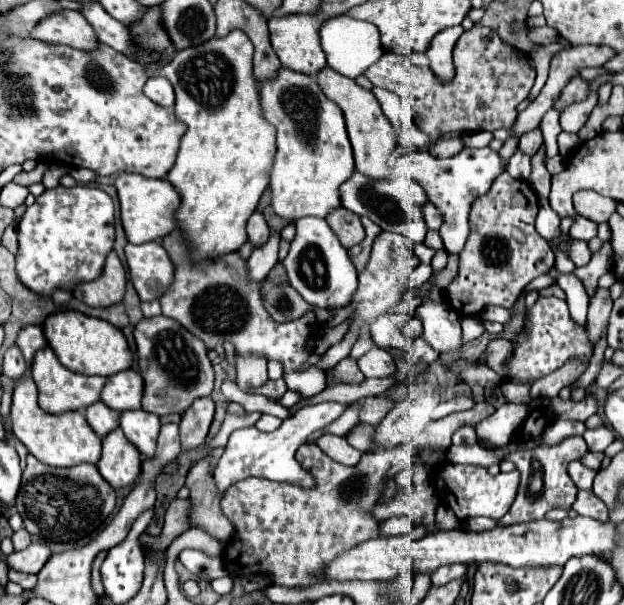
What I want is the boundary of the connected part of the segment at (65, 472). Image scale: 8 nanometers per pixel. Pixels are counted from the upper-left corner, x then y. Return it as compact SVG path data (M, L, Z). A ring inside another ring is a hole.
M28 455L26 469L22 473L22 485L16 499L16 509L24 519L24 527L30 535L48 543L70 543L100 529L106 517L116 507L114 489L102 479L96 465L84 463L70 469L48 467L36 457Z

